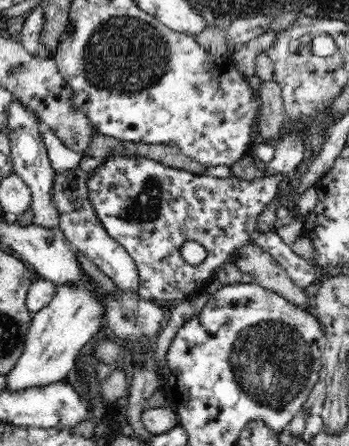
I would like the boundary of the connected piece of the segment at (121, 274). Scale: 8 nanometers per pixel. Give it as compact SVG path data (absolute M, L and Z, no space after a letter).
M79 166L68 168L64 172L54 174L52 182L52 201L59 212L59 226L64 236L70 241L77 252L91 260L106 276L109 276L124 291L136 291L140 286L139 272L134 259L128 251L116 242L102 227L93 204L88 198L87 180L91 174L86 174Z

